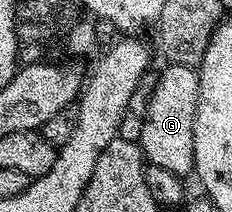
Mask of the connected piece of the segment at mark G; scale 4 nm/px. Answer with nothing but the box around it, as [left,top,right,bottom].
[138,63,200,175]

